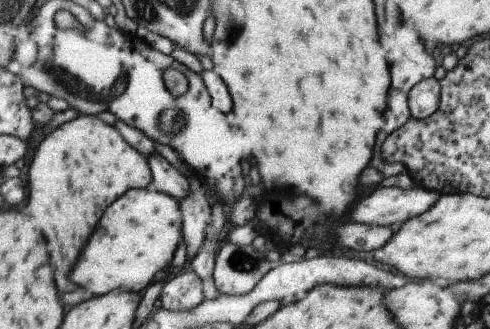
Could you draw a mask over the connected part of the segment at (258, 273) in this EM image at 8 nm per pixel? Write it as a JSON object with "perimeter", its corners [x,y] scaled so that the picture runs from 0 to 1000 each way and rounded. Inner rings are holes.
{"perimeter":[[[469,729],[443,763],[435,845],[455,897],[500,900],[569,796],[545,790],[545,760],[520,760],[516,742],[486,748]]]}

